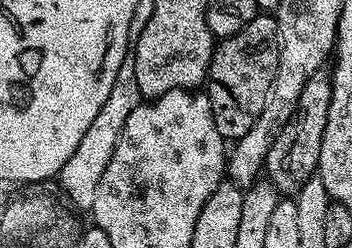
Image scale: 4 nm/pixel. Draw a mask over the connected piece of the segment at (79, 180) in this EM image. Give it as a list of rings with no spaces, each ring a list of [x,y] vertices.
[[[127,58],[120,66],[120,74],[116,74],[116,82],[112,82],[112,91],[108,94],[104,106],[100,106],[100,114],[92,121],[92,126],[80,138],[80,146],[64,162],[60,173],[60,188],[65,199],[75,209],[93,209],[96,198],[96,186],[100,186],[100,178],[104,178],[104,170],[116,150],[116,142],[120,142],[120,134],[124,130],[124,122],[128,122],[128,114],[136,110],[138,104],[143,103],[144,97],[140,94],[140,86],[136,86],[136,62]]]

